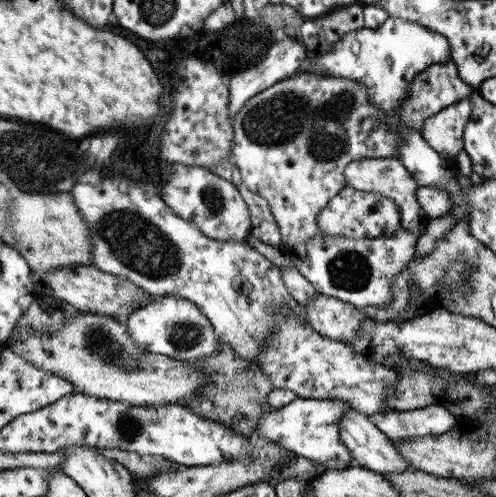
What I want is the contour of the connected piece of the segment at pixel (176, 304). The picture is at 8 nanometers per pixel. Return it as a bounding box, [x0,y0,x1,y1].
[124,296,220,361]

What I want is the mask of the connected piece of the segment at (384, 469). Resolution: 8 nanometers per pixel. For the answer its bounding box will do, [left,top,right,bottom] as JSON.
[339,409,412,474]

